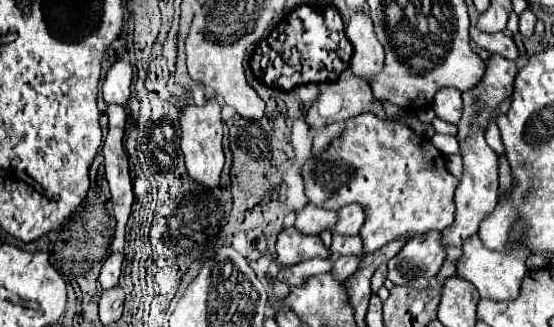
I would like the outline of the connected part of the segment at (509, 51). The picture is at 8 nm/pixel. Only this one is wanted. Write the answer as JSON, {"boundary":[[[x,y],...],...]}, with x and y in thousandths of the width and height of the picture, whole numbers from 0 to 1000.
{"boundary":[[[859,83],[848,89],[848,113],[877,156],[884,162],[899,162],[921,187],[931,187],[935,180],[935,144],[928,131],[924,113],[910,107],[910,101],[895,101],[895,107],[874,107],[870,95],[863,95]]]}

